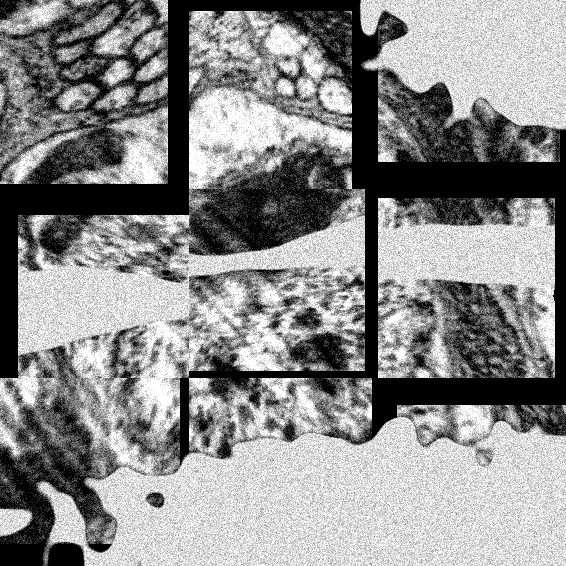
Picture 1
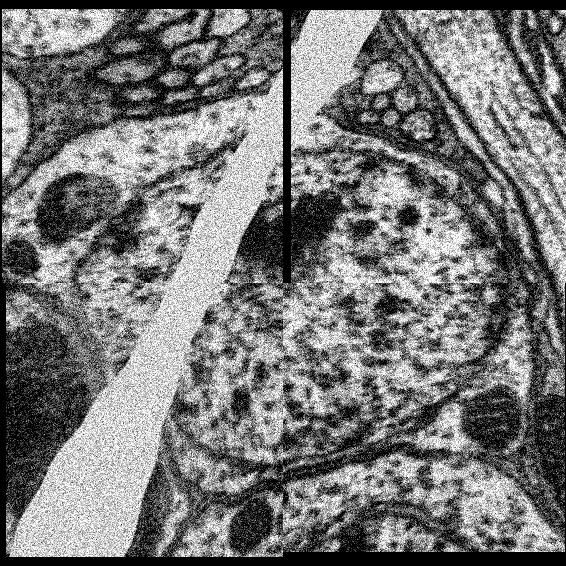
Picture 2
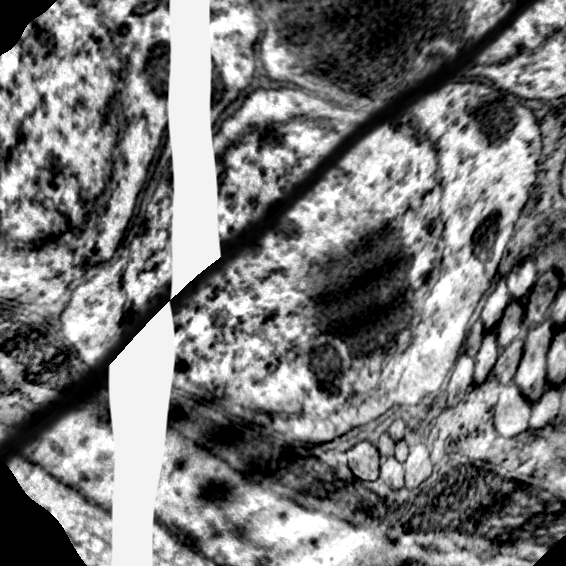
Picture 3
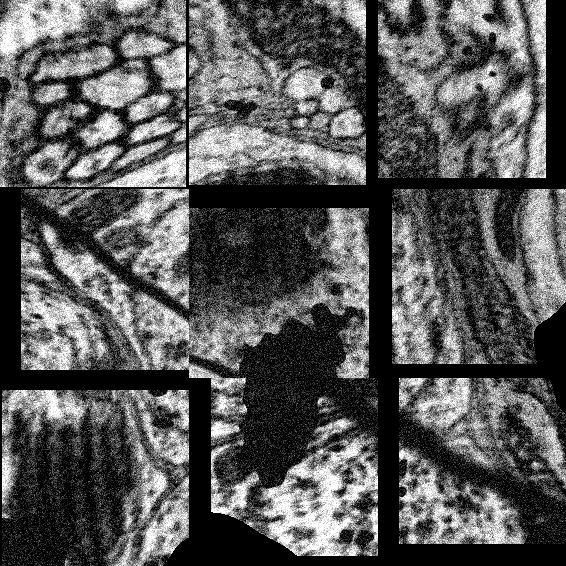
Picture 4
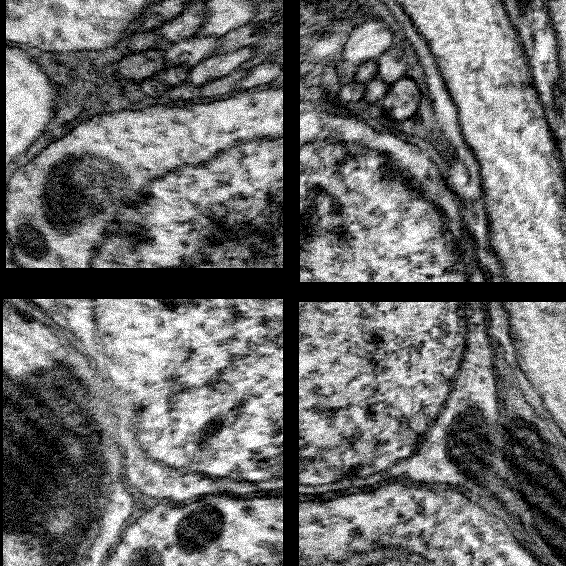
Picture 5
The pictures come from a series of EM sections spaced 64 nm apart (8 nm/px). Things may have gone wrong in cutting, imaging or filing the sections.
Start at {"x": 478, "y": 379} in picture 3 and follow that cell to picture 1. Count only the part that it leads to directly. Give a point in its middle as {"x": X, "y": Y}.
{"x": 162, "y": 61}

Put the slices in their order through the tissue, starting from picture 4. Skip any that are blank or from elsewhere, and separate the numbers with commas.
4, 1, 3, 2, 5

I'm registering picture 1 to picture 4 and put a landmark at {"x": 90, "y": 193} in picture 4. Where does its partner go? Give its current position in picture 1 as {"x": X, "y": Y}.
{"x": 77, "y": 136}

